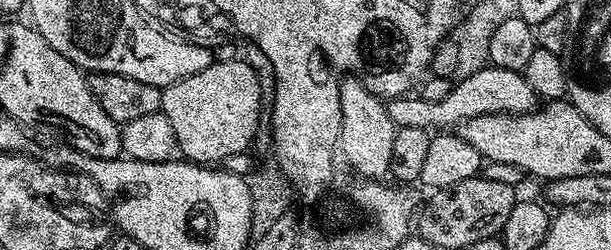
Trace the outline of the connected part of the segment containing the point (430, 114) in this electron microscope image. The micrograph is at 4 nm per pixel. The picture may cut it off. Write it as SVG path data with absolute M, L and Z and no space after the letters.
M491 66L478 70L468 78L456 80L450 94L442 102L426 102L412 94L405 94L387 101L388 113L397 128L418 126L429 130L444 130L469 116L481 116L483 112L522 112L537 107L538 97L530 90L523 72L502 70Z

